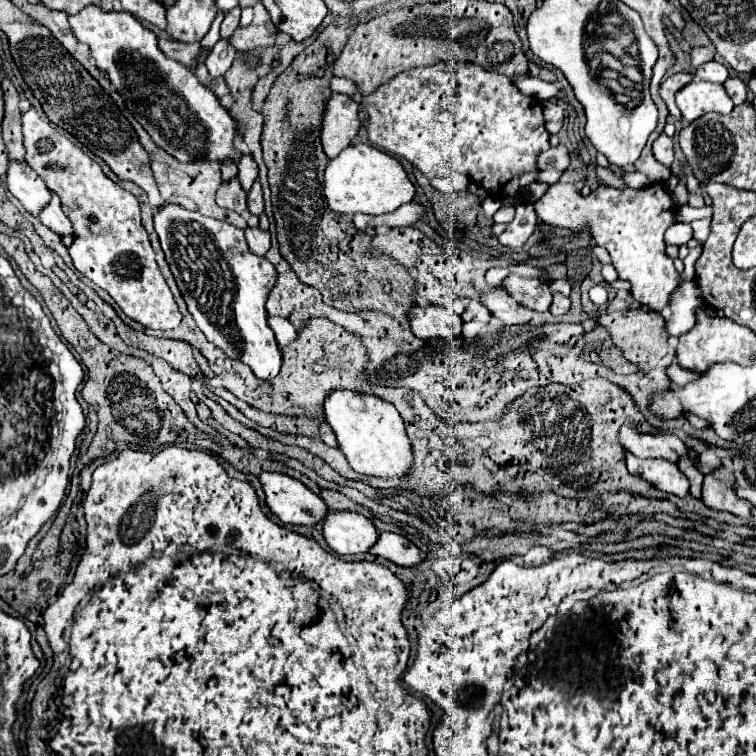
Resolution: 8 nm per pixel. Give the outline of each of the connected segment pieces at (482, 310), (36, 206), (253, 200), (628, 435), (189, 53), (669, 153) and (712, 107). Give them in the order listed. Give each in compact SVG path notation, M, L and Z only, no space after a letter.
M471 300L469 306L467 306L467 310L465 310L465 314L463 314L463 320L465 320L465 322L479 320L479 322L485 322L485 324L487 324L487 322L491 320L491 312L489 312L481 302Z
M23 162L9 164L7 188L33 216L39 216L39 212L51 202L51 190L37 176L37 172Z
M255 180L253 188L251 188L251 192L249 192L249 198L247 198L247 202L249 202L249 212L251 212L251 214L255 214L255 216L259 216L259 214L265 210L265 204L263 204L263 194L261 194L261 184L259 184L259 180Z
M623 426L619 438L623 446L639 458L663 458L677 464L683 456L689 456L687 446L671 432L639 434L637 430Z
M159 38L159 50L167 56L173 58L185 66L191 66L193 60L197 58L199 52L199 44L183 44L183 42L175 42L175 40L167 40L167 38Z
M661 134L653 142L653 154L661 164L671 166L671 162L673 162L673 140L667 134Z
M693 80L677 92L677 108L683 114L683 124L691 124L707 112L731 114L735 104L721 84Z

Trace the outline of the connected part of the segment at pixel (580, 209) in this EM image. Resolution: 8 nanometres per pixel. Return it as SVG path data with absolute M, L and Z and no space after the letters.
M651 184L643 190L617 190L611 186L599 186L587 198L575 200L575 216L571 216L569 228L571 232L587 230L591 238L595 238L597 246L609 250L613 258L613 266L621 280L631 284L631 294L641 306L661 312L669 306L671 294L679 288L681 276L673 266L673 260L665 254L663 234L671 224L675 224L675 202L671 194L663 188L663 184Z

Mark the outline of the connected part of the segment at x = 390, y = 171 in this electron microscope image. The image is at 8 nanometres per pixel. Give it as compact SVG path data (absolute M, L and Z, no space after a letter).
M355 144L345 148L335 160L329 160L325 168L325 200L327 206L339 214L381 216L411 202L413 196L415 186L407 178L403 166L393 156L369 144Z

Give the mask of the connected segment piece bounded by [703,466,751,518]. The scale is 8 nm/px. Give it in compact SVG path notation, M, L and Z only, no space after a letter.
M725 466L717 470L715 476L709 474L703 480L703 502L711 510L729 512L741 518L751 518L751 504L735 496L735 482L731 472Z

